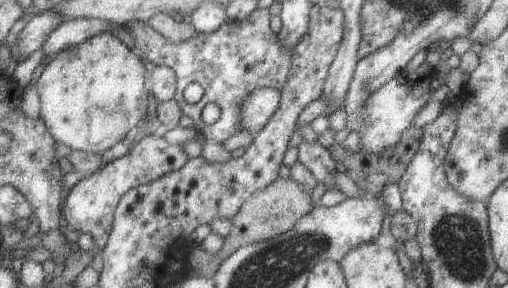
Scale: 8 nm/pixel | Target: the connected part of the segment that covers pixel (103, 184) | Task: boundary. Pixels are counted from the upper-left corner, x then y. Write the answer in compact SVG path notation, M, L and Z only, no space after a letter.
M147 134L126 155L111 161L100 172L83 176L69 190L61 208L63 222L71 229L89 233L96 240L96 246L103 250L108 246L117 208L125 194L184 168L189 159L179 143L168 142L164 136L156 138Z

